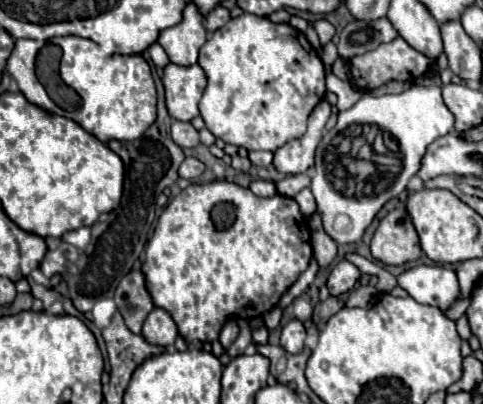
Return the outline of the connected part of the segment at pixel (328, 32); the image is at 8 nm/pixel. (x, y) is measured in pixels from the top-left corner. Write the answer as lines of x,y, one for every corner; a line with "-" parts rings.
325,19
317,20
313,23
320,42
329,42
336,33
335,27

